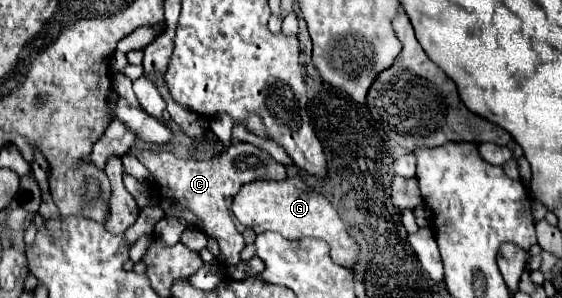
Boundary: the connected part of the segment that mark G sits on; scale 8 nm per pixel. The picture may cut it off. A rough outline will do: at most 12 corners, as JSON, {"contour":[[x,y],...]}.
{"contour":[[299,177],[243,185],[231,211],[255,233],[323,239],[353,269],[357,241]]}

